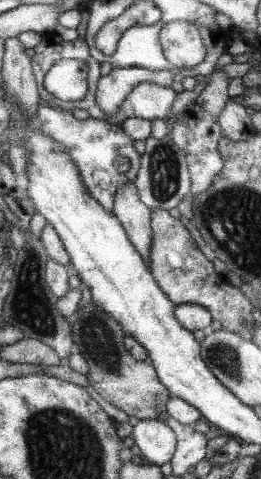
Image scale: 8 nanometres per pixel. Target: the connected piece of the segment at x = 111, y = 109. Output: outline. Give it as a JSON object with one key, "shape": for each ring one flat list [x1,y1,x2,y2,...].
{"shape":[[115,69,100,77,96,85,95,104,107,115,115,114,123,100,139,84,149,83,161,87,171,87,173,73,167,70]]}

